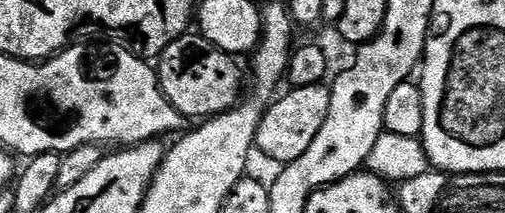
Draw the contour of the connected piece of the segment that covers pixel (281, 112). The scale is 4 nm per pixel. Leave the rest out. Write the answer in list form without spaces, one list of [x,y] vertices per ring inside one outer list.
[[[325,83],[303,88],[291,87],[289,91],[287,96],[279,95],[267,107],[258,127],[257,151],[275,160],[278,166],[291,164],[306,153],[308,146],[312,146],[312,138],[320,134],[320,126],[324,126],[330,109],[330,88]]]

